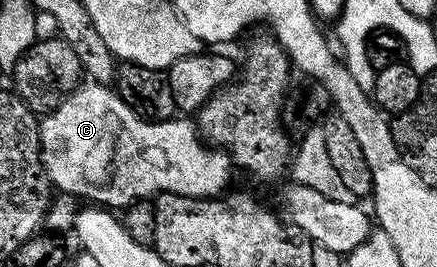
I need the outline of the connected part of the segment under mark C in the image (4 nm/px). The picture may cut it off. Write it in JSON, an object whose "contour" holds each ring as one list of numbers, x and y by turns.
{"contour":[[83,82,39,122,44,173,59,192,73,193,106,209,125,209,136,199,163,193,217,197,227,190,231,157,203,142,198,127,186,119,175,117,162,123,139,119,117,90]]}

